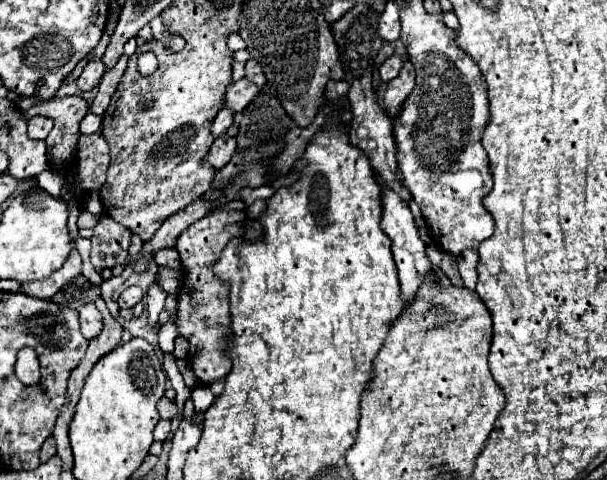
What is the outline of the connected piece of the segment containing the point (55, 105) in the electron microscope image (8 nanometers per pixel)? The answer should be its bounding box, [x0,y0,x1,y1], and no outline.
[25,97,89,165]

